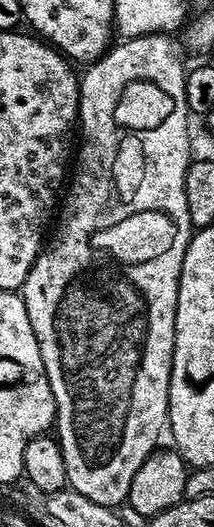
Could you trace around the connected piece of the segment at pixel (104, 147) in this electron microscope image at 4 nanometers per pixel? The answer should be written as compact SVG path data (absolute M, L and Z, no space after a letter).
M165 33L141 35L137 39L126 39L110 46L109 50L97 60L88 64L86 75L79 79L81 101L79 104L79 131L81 127L81 148L77 151L77 168L72 168L63 202L59 207L61 228L58 239L38 255L31 273L23 286L23 298L27 314L31 317L31 329L39 341L39 353L43 357L45 376L51 385L55 397L57 418L55 435L61 445L63 461L67 465L68 486L83 493L91 501L104 507L120 508L128 500L131 489L131 477L143 461L158 446L157 438L166 430L169 418L169 382L173 364L173 346L175 345L175 313L179 297L179 277L183 269L183 257L191 238L191 224L187 213L187 189L185 174L191 162L189 155L189 122L191 116L187 109L185 96L186 64L181 64L181 51L177 43Z

